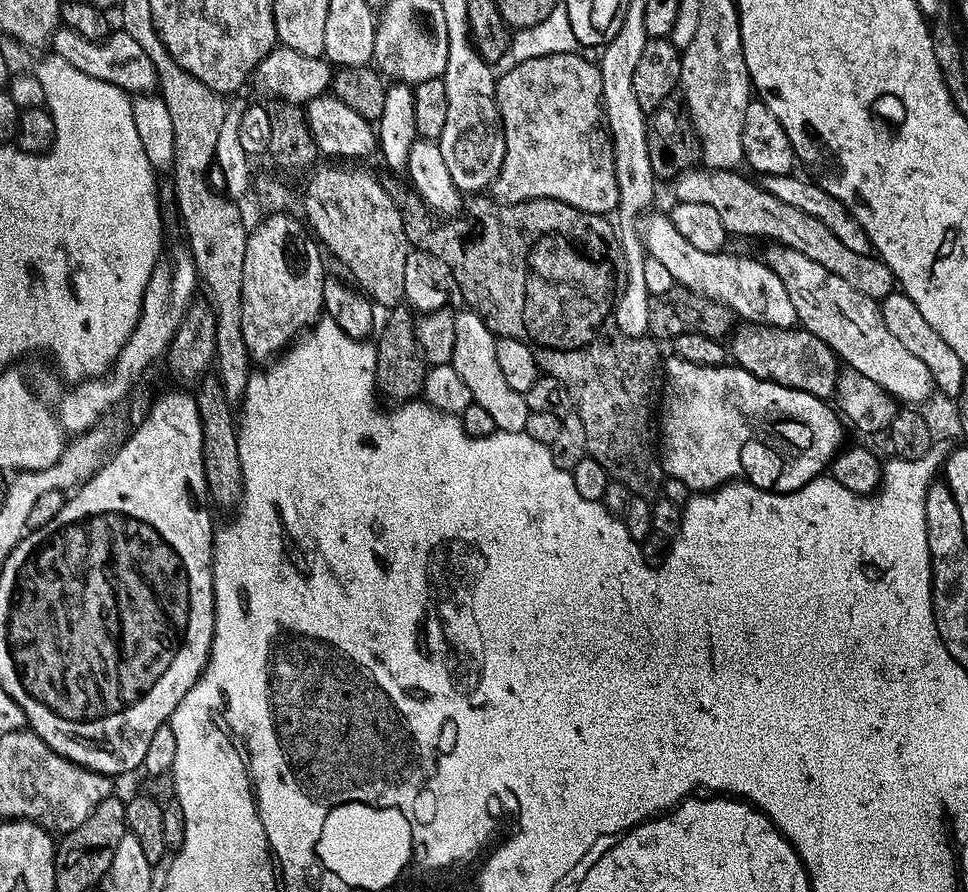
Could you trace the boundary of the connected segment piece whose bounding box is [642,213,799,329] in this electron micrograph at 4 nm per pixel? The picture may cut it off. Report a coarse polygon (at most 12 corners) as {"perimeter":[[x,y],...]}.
{"perimeter":[[667,213],[642,224],[649,257],[677,285],[748,324],[799,312],[761,259],[700,251]]}

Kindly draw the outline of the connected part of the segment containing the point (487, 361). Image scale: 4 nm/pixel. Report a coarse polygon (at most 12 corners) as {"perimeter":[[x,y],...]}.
{"perimeter":[[477,311],[456,318],[453,367],[497,429],[525,433],[527,397],[509,386],[498,338]]}

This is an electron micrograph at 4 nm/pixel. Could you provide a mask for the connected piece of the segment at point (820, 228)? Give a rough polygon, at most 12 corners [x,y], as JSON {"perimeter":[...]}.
{"perimeter":[[689,169],[677,199],[710,205],[730,236],[798,250],[883,301],[896,275],[855,252],[858,232],[818,196],[775,175]]}

